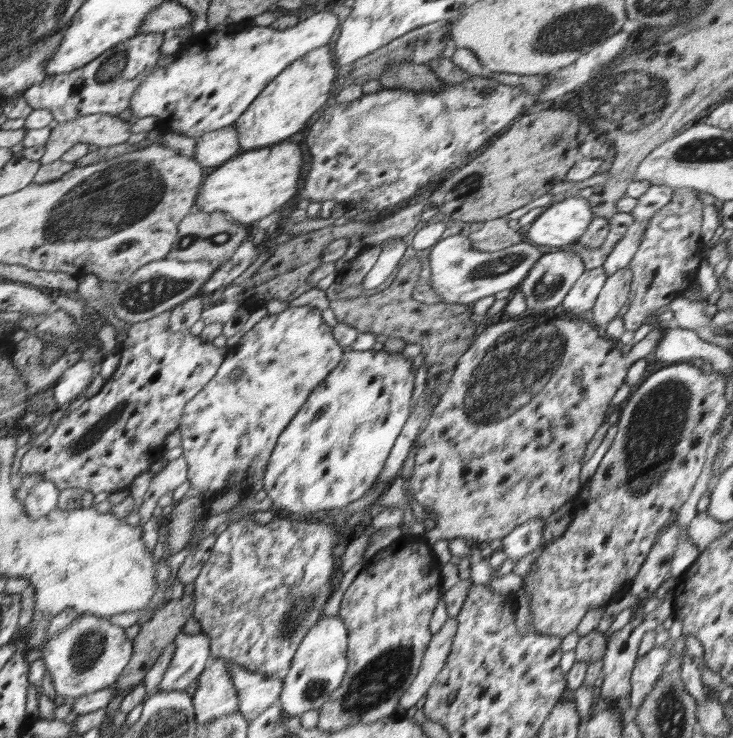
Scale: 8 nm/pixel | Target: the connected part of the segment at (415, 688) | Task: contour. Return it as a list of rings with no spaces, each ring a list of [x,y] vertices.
[[[449,616],[448,621],[440,628],[438,635],[434,635],[431,639],[424,653],[419,671],[407,692],[400,698],[398,707],[408,710],[427,694],[430,685],[444,668],[457,630],[458,618]]]

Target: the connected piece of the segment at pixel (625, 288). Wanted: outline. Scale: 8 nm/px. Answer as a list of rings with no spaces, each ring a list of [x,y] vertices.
[[[629,266],[608,276],[591,308],[592,318],[590,320],[598,326],[606,326],[620,312],[620,308],[628,303],[631,282],[632,271]]]

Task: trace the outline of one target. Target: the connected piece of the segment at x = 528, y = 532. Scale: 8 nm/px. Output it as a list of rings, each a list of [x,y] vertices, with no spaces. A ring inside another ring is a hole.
[[[541,518],[524,522],[514,528],[510,534],[504,535],[504,538],[497,542],[496,547],[503,550],[508,559],[519,560],[538,548],[543,540],[544,526],[545,521]]]

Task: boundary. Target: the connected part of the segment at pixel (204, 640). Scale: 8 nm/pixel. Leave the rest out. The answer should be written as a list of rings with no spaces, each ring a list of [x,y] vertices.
[[[180,632],[176,636],[176,648],[172,660],[159,680],[157,692],[186,690],[205,669],[210,656],[210,639],[200,633],[190,636]]]

